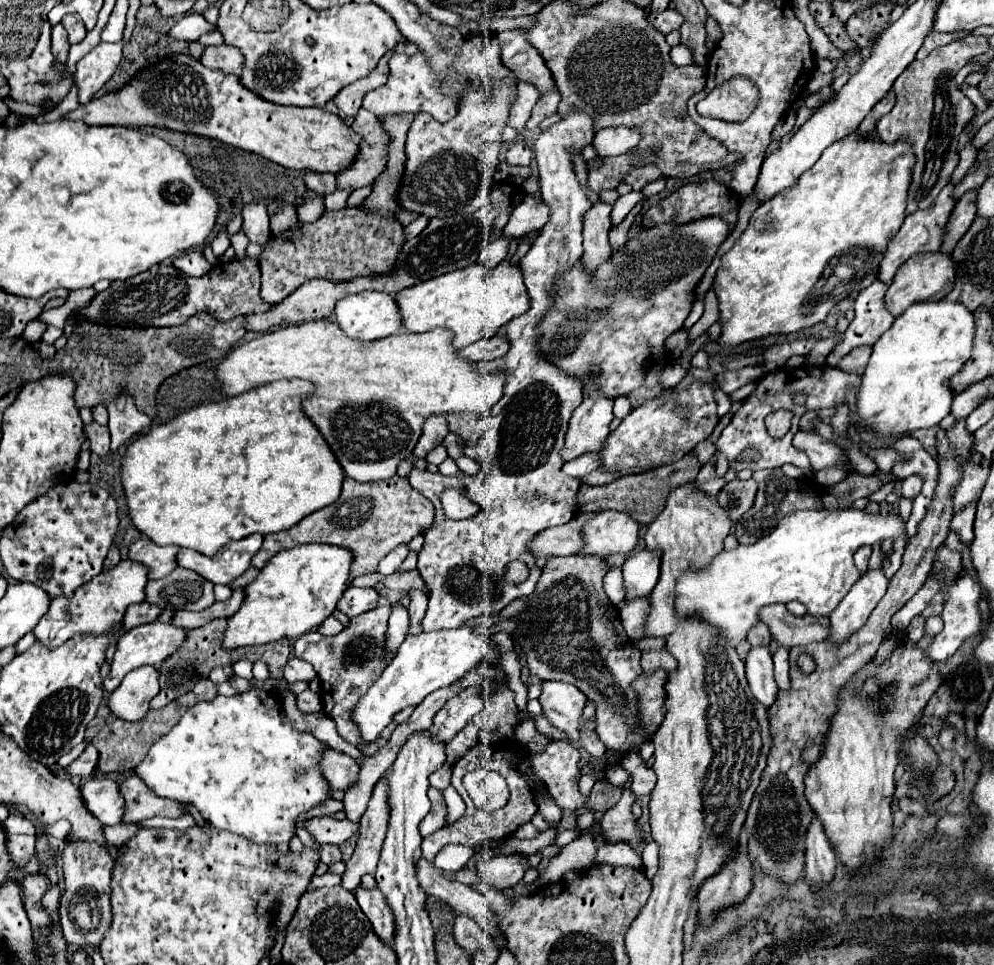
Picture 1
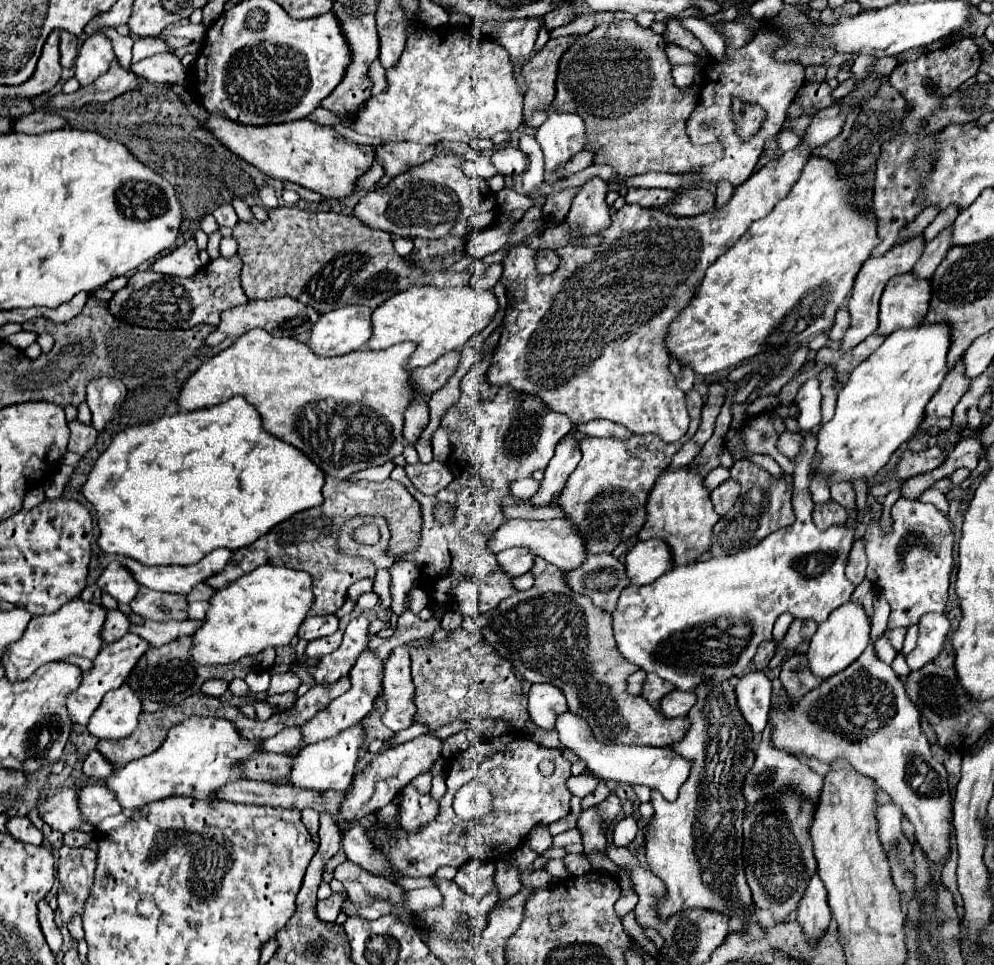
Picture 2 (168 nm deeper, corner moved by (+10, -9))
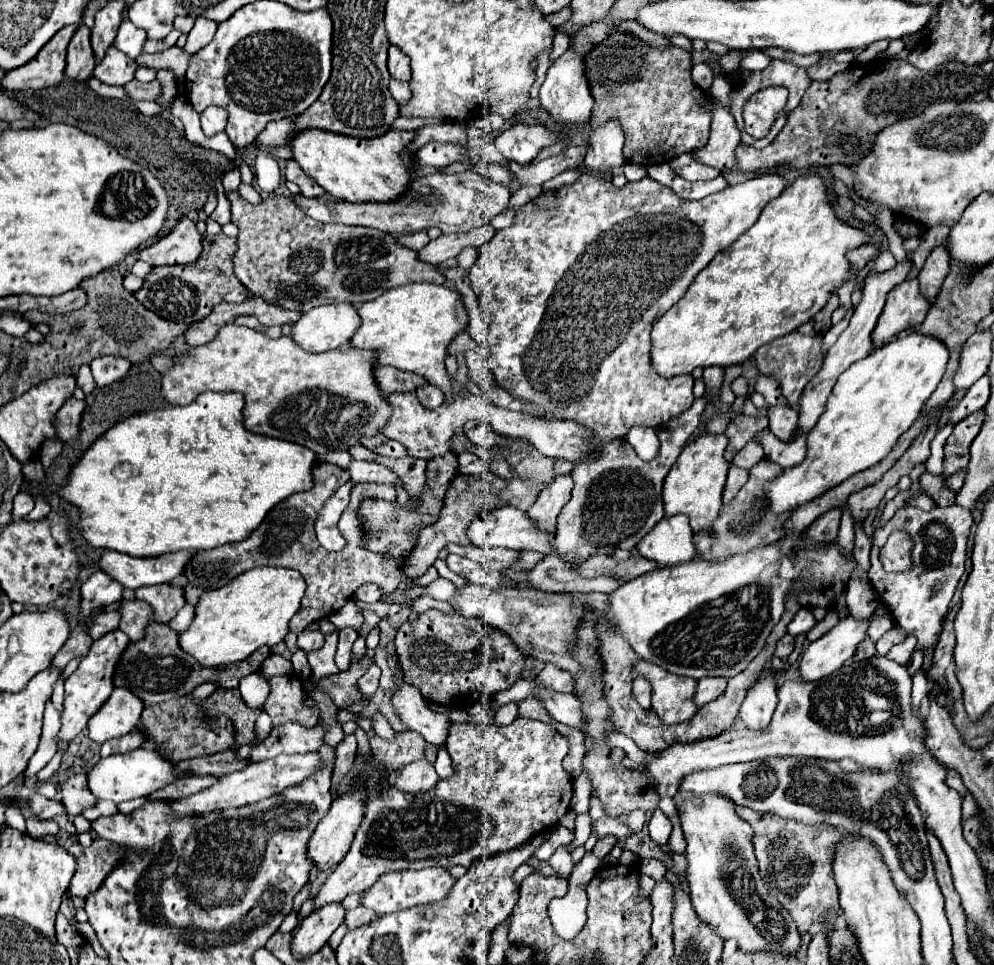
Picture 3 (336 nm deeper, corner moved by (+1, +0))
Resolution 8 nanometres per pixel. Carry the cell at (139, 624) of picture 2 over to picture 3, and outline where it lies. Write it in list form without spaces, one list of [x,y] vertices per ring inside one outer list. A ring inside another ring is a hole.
[[[121,600],[121,604],[119,604],[119,614],[121,614],[119,630],[127,632],[131,640],[137,640],[139,634],[145,632],[145,626],[151,622],[149,612],[151,610],[139,600]]]

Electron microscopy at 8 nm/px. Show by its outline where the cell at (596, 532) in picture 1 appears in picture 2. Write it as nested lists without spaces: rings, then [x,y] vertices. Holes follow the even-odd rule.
[[[510,519],[498,527],[490,541],[490,549],[500,553],[510,547],[528,547],[534,555],[546,559],[548,563],[556,565],[562,571],[572,571],[574,567],[582,565],[588,557],[586,543],[582,543],[582,535],[566,523],[566,519],[550,519],[550,521],[526,521],[526,519]]]

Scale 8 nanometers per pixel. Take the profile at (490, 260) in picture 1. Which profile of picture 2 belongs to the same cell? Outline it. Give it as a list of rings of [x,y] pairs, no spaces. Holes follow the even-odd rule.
[[[280,207],[270,211],[270,217],[266,223],[260,223],[256,219],[252,219],[250,223],[240,221],[234,227],[234,239],[238,241],[238,255],[242,259],[242,275],[240,275],[242,289],[250,301],[290,295],[306,305],[312,305],[314,309],[322,313],[328,313],[332,309],[352,305],[352,303],[376,309],[386,299],[390,299],[392,295],[400,291],[406,291],[412,285],[426,285],[426,283],[432,283],[436,287],[468,285],[472,279],[468,269],[434,273],[434,279],[432,279],[430,273],[410,265],[404,257],[400,257],[394,251],[392,237],[386,231],[366,227],[366,223],[358,223],[358,219],[346,213],[334,213],[334,211],[310,213],[296,207]]]

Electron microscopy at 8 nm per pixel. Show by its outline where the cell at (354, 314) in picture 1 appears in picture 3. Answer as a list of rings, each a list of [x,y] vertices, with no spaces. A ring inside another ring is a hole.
[[[325,304],[293,322],[291,338],[307,352],[327,352],[349,344],[359,324],[353,304]]]

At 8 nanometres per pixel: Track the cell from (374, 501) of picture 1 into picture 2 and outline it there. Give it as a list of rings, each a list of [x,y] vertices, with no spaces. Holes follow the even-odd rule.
[[[326,477],[324,483],[324,503],[320,507],[300,511],[298,515],[282,521],[276,525],[268,535],[260,537],[248,547],[242,547],[234,551],[234,557],[226,565],[226,569],[214,577],[210,577],[206,583],[212,587],[228,587],[234,583],[238,577],[254,571],[256,567],[264,563],[278,563],[292,567],[292,569],[302,569],[312,575],[314,581],[314,595],[316,603],[310,611],[310,615],[324,615],[324,613],[336,613],[344,599],[348,587],[364,577],[374,577],[376,567],[372,561],[364,557],[352,557],[344,555],[338,549],[338,533],[340,527],[350,521],[352,517],[384,517],[390,527],[390,543],[388,543],[388,555],[402,555],[408,551],[414,551],[418,541],[420,541],[420,531],[422,531],[422,517],[420,517],[420,503],[410,497],[406,487],[400,483],[386,479],[384,483],[372,483],[372,481],[340,481],[334,477]]]

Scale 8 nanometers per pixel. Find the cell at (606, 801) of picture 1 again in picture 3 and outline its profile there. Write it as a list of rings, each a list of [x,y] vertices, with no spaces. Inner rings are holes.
[[[585,854],[583,860],[573,868],[573,874],[569,876],[569,892],[563,898],[555,898],[549,904],[549,916],[553,922],[553,928],[557,936],[563,940],[573,940],[579,930],[585,926],[585,908],[587,908],[587,894],[585,886],[593,878],[595,870],[599,870],[601,860],[593,854]]]

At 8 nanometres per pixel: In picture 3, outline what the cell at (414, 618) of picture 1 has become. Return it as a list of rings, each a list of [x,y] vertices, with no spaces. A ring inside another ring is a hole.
[[[407,682],[397,684],[397,692],[393,694],[393,706],[401,720],[409,726],[409,730],[419,732],[429,744],[443,746],[447,742],[451,726],[449,716],[431,712],[427,708],[427,700],[415,686]]]

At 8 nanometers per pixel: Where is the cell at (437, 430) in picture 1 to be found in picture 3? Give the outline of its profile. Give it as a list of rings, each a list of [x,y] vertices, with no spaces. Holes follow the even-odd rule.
[[[431,384],[419,386],[417,398],[419,398],[421,406],[425,406],[425,408],[429,408],[429,410],[439,408],[439,406],[443,404],[443,400],[445,400],[445,398],[443,398],[443,392],[439,392],[439,388],[437,388],[437,386],[431,386]]]

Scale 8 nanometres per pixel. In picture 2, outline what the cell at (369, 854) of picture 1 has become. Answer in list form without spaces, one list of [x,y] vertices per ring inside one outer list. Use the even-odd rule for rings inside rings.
[[[338,891],[338,893],[332,893],[328,899],[322,899],[318,901],[316,905],[316,911],[318,911],[318,917],[322,921],[334,921],[340,913],[340,907],[342,903],[348,899],[348,893],[346,891]]]

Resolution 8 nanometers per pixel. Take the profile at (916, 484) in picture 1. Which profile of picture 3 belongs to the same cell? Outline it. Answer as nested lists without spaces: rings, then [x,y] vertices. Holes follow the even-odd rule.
[[[905,506],[895,512],[895,516],[881,528],[875,530],[873,548],[871,548],[871,570],[869,580],[879,596],[879,600],[885,604],[893,620],[905,628],[907,634],[913,634],[917,638],[915,650],[927,652],[935,646],[945,614],[949,610],[949,602],[953,598],[953,592],[965,572],[965,552],[967,552],[967,538],[971,528],[971,512],[967,512],[961,506],[935,506],[931,510],[921,510],[913,506]],[[893,530],[905,530],[915,538],[913,548],[913,570],[905,574],[889,574],[883,570],[879,562],[879,550],[887,542],[887,536]]]

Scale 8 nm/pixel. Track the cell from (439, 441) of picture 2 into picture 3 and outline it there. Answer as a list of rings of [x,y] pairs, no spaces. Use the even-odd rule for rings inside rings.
[[[415,282],[391,288],[377,300],[363,302],[357,312],[361,318],[361,326],[351,338],[353,348],[373,350],[377,352],[379,364],[419,374],[427,378],[427,382],[437,384],[445,392],[447,402],[453,398],[453,392],[449,392],[451,382],[445,370],[445,356],[449,342],[459,330],[467,326],[467,312],[457,290],[429,282]]]

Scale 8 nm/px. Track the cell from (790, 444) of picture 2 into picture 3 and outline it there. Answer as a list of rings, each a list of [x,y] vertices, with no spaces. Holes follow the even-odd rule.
[[[787,404],[771,406],[767,418],[769,418],[769,430],[771,430],[777,438],[781,438],[781,440],[785,440],[785,442],[793,438],[793,432],[795,432],[795,428],[797,428],[797,418],[799,418],[799,414],[797,414],[795,408],[791,408],[791,406],[787,406]]]

